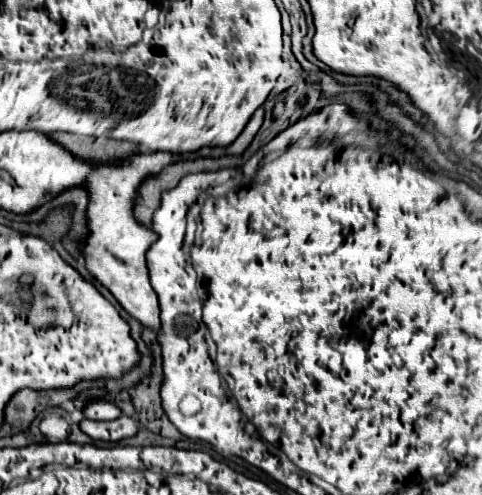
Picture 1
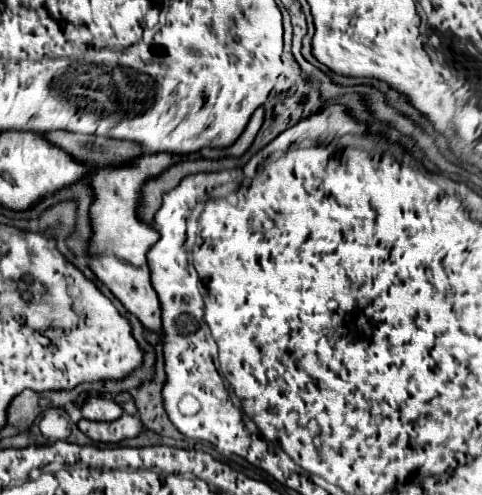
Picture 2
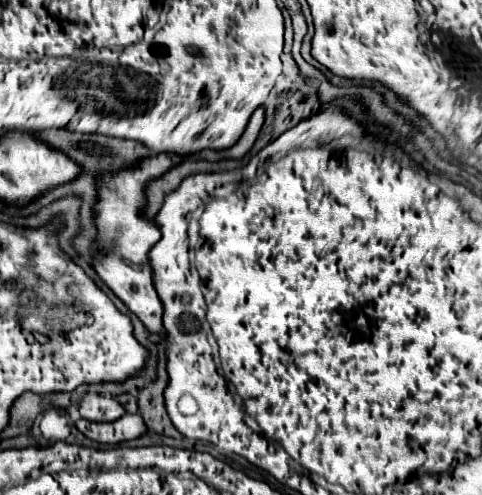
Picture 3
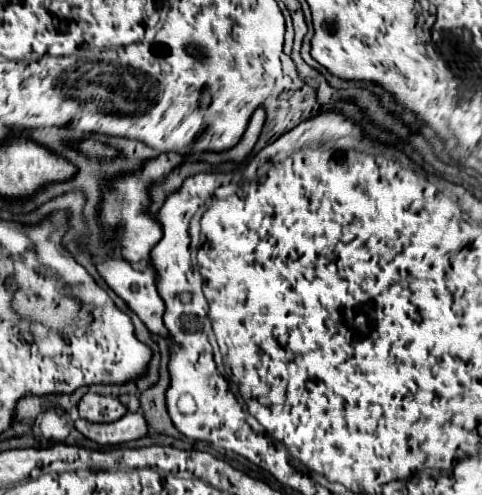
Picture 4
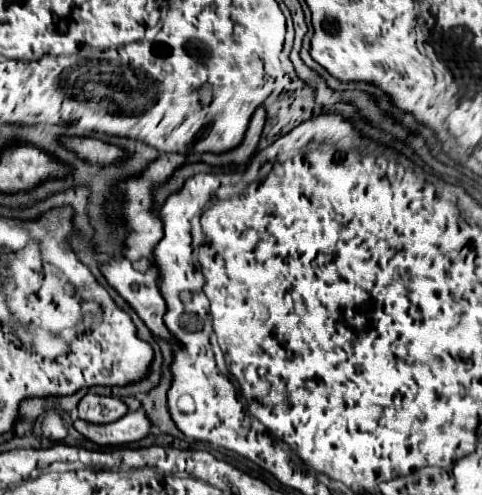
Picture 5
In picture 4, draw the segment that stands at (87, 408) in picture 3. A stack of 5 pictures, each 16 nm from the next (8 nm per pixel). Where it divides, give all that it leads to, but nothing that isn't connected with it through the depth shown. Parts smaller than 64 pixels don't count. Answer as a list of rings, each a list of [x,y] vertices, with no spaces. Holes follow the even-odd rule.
[[[86,394],[78,404],[78,412],[80,412],[80,418],[88,422],[114,422],[122,418],[128,410],[118,398]]]

